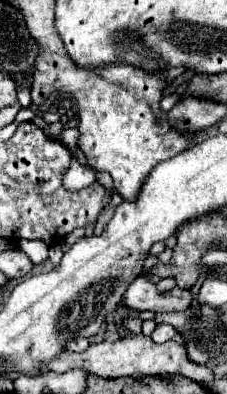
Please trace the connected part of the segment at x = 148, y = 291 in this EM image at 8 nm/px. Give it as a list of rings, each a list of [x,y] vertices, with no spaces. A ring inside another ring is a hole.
[[[144,271],[138,279],[130,283],[130,287],[124,293],[122,305],[132,307],[136,311],[186,311],[192,305],[192,291],[172,289],[168,293],[158,293],[156,285],[150,281],[150,273]],[[190,299],[190,303],[188,303]],[[186,307],[186,309],[182,309]]]

